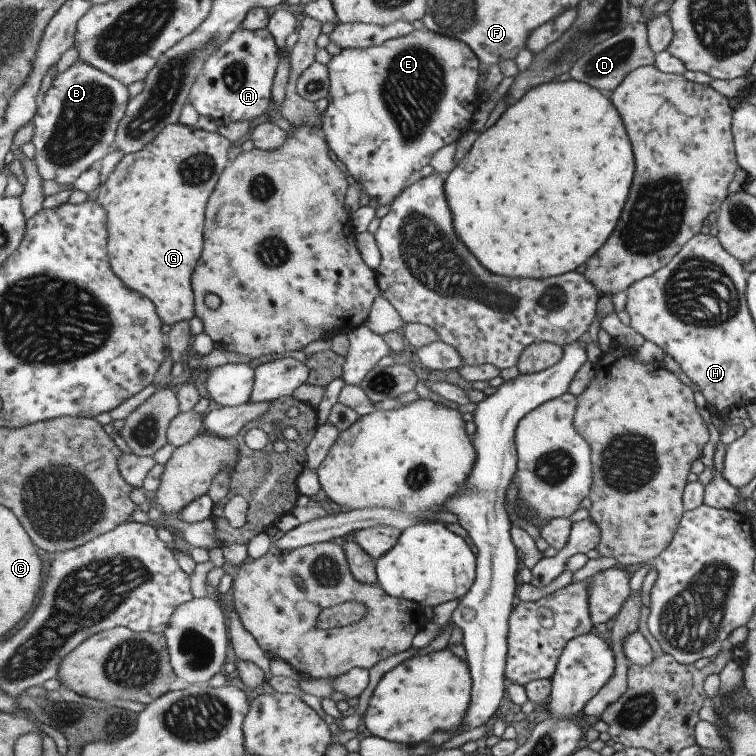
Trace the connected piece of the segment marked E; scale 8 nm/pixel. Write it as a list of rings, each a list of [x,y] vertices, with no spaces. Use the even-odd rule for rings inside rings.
[[[415,30],[412,34],[409,34],[408,36],[398,37],[395,39],[387,40],[383,45],[376,45],[375,47],[369,47],[367,49],[361,49],[361,48],[353,48],[353,49],[343,49],[343,51],[336,56],[332,56],[331,63],[328,65],[328,72],[330,73],[330,94],[328,97],[329,104],[328,108],[326,110],[326,113],[324,114],[324,120],[323,120],[323,136],[326,138],[326,142],[328,143],[328,146],[330,147],[330,150],[333,151],[333,153],[337,156],[338,160],[341,160],[343,162],[343,165],[347,168],[349,174],[355,178],[356,182],[358,182],[360,185],[364,187],[365,192],[369,194],[371,197],[375,197],[378,199],[377,208],[379,206],[383,206],[383,204],[392,204],[393,201],[397,200],[399,196],[404,192],[405,190],[405,182],[415,174],[415,172],[421,170],[421,168],[425,168],[425,166],[430,165],[432,162],[434,155],[436,153],[439,153],[439,150],[442,150],[445,146],[457,143],[459,138],[470,131],[472,123],[474,123],[474,118],[478,111],[482,109],[483,101],[480,98],[480,92],[477,90],[479,88],[479,78],[481,77],[483,64],[479,61],[479,58],[477,55],[475,55],[475,52],[463,42],[460,42],[458,39],[451,39],[450,37],[447,37],[446,35],[441,35],[432,31],[426,30]]]

